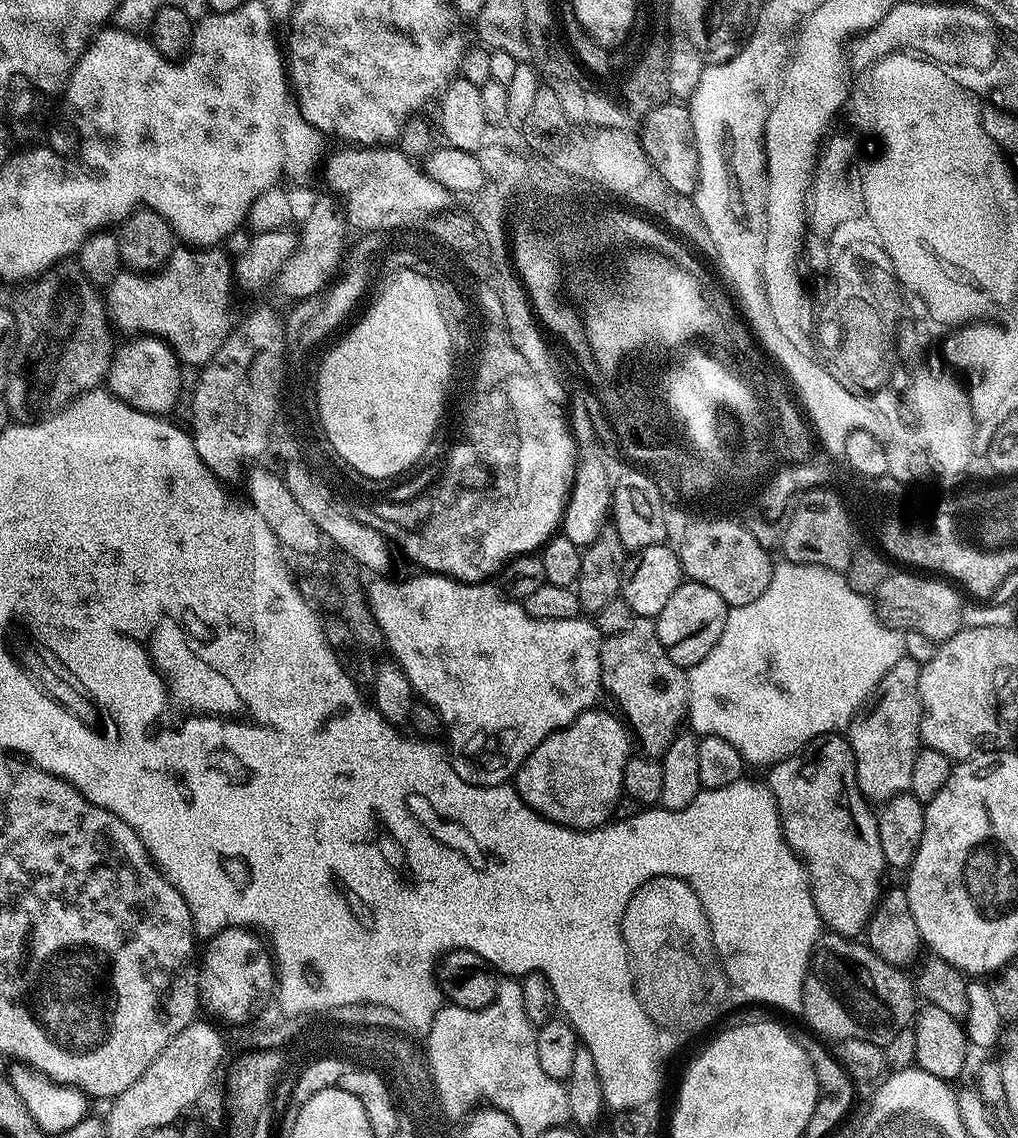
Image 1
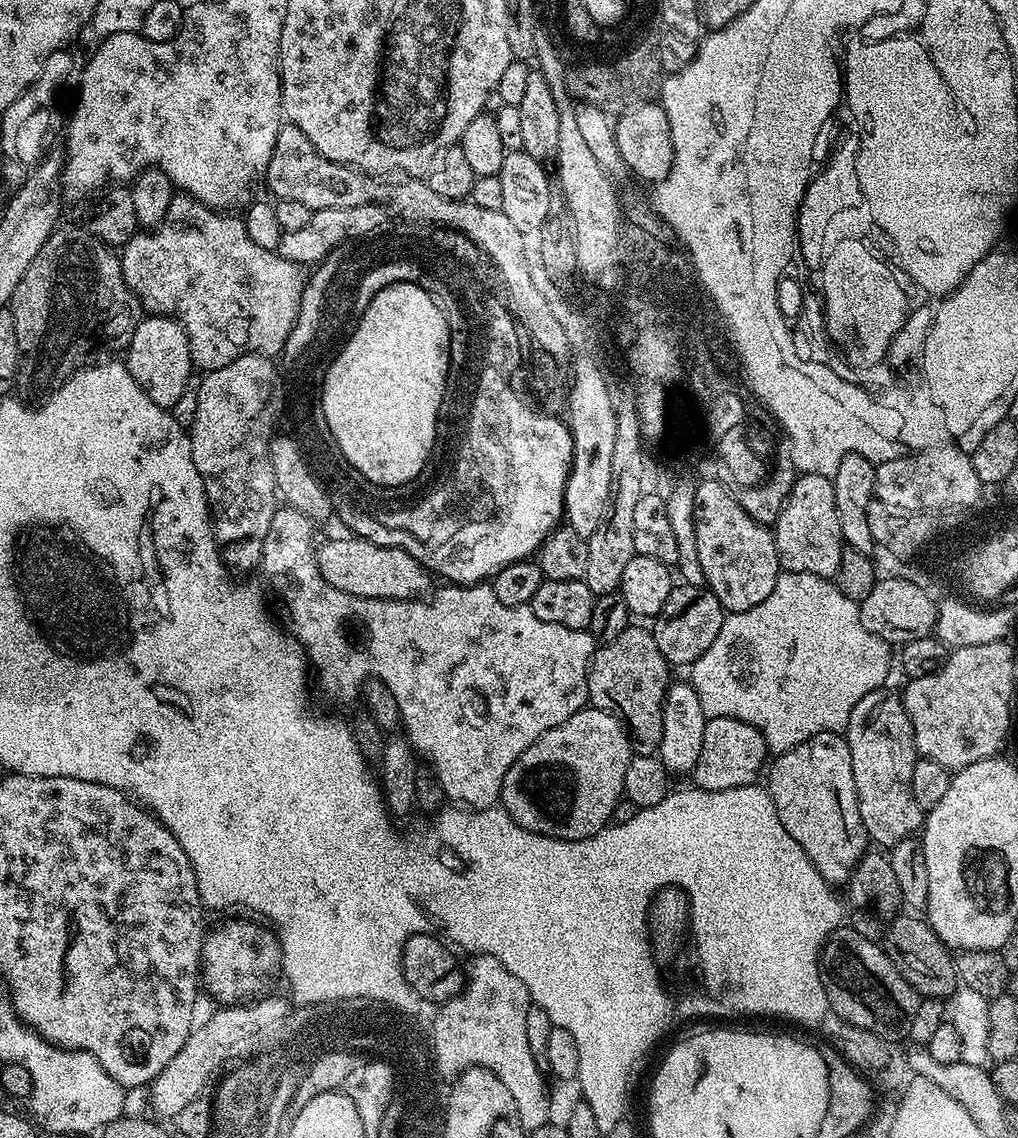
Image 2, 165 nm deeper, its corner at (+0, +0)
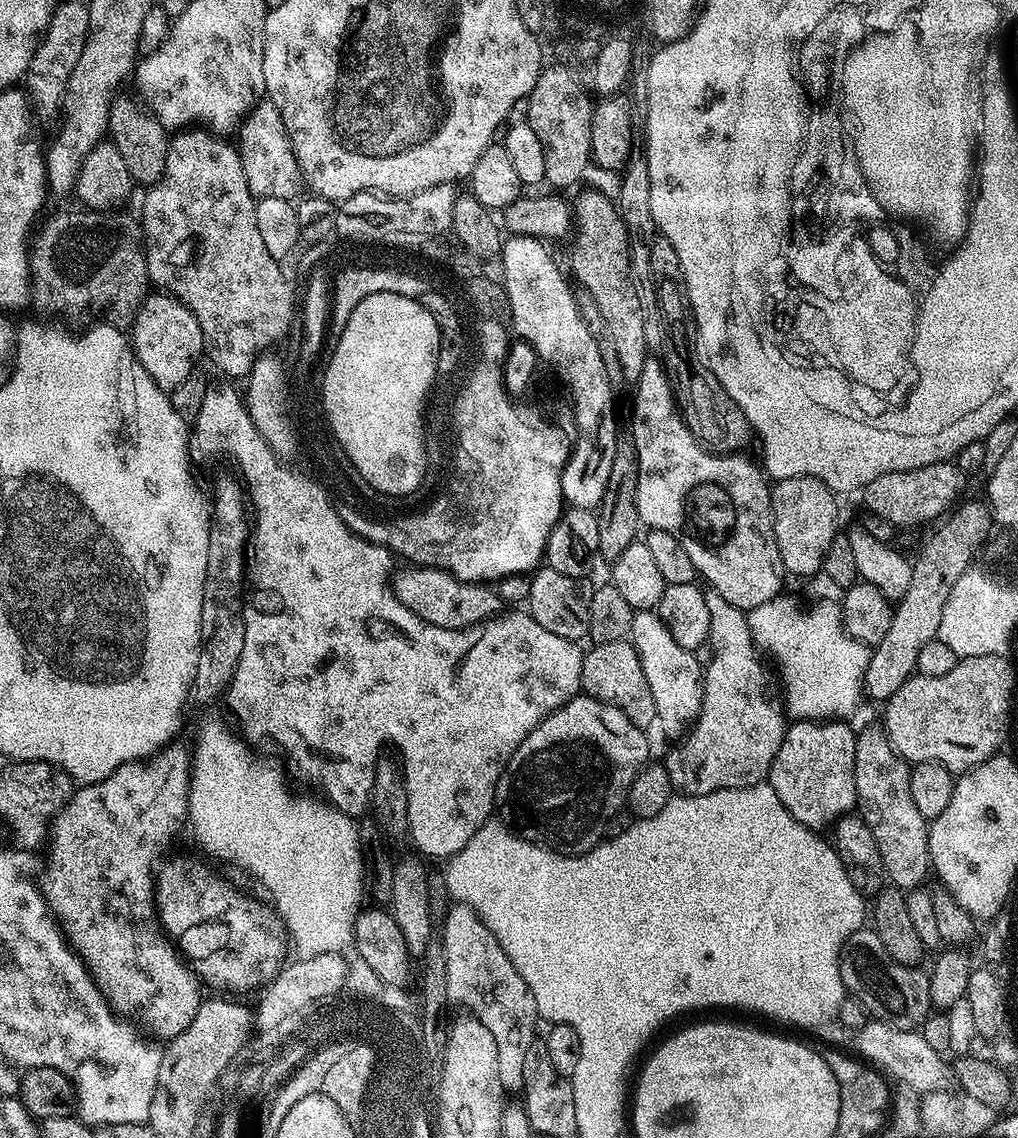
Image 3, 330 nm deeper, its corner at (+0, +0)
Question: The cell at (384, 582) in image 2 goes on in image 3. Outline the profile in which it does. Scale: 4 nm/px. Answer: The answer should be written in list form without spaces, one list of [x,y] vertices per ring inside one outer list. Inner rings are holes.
[[[404,567],[406,568],[402,569],[400,573],[397,571],[394,576],[396,597],[400,599],[402,606],[406,606],[413,614],[420,616],[434,626],[438,626],[439,628],[473,628],[475,624],[483,624],[484,621],[493,619],[501,611],[502,601],[500,595],[489,587],[487,583],[465,582],[441,568]]]

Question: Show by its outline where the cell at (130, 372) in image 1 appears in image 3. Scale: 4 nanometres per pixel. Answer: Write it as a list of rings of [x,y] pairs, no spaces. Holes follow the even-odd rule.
[[[149,294],[144,297],[144,302],[140,305],[138,314],[130,325],[130,339],[138,362],[142,362],[142,366],[146,366],[146,374],[150,374],[150,378],[154,378],[154,382],[159,388],[170,390],[174,386],[180,385],[186,378],[190,378],[192,372],[197,371],[199,364],[196,363],[199,362],[200,356],[202,360],[206,352],[204,335],[202,326],[198,326],[198,318],[194,318],[194,314],[183,302],[176,299],[175,296],[156,295],[160,296]]]

